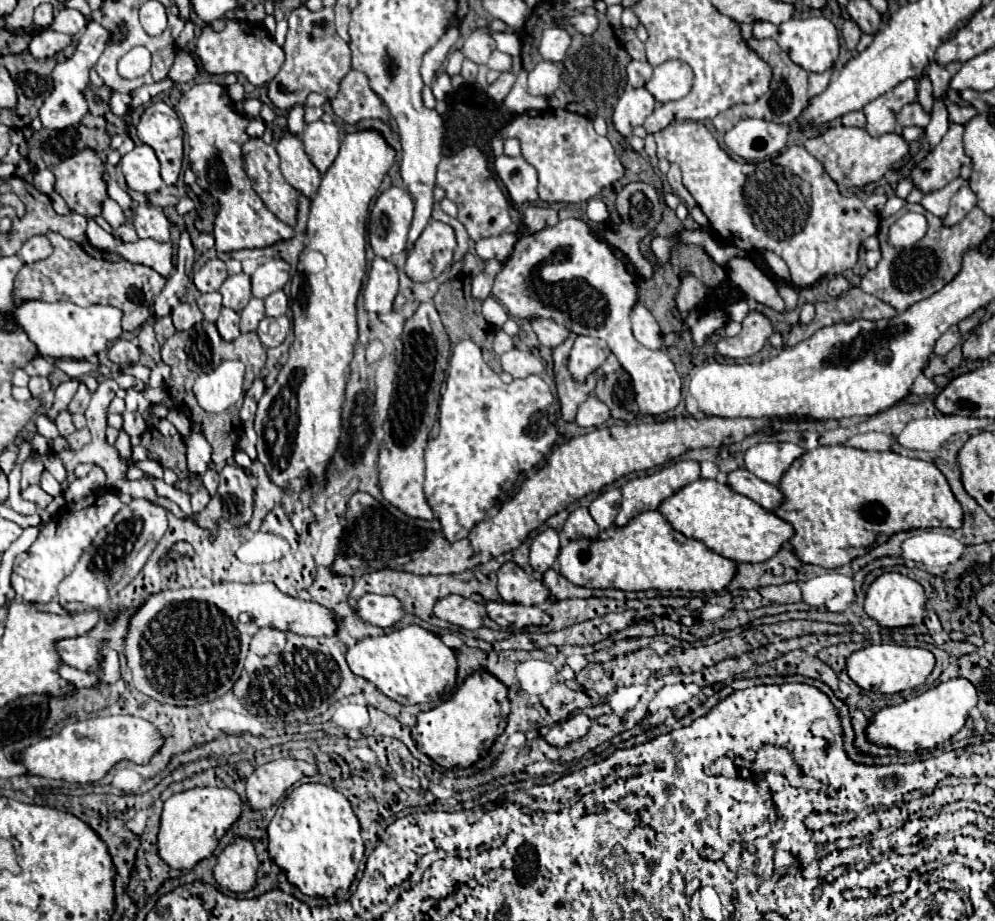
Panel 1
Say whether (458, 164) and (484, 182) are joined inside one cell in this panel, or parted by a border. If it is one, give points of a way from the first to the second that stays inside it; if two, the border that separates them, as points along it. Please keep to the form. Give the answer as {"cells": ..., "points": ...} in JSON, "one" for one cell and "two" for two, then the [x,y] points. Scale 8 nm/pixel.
{"cells":"one","points":[[471,176]]}

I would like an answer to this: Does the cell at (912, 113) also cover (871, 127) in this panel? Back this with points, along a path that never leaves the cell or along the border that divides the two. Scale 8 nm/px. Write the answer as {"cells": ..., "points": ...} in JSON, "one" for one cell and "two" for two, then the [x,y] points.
{"cells":"two","points":[[900,127],[896,121],[896,113],[900,111],[900,109],[902,109],[904,105],[908,105],[908,103],[913,103],[915,100],[917,100]]}

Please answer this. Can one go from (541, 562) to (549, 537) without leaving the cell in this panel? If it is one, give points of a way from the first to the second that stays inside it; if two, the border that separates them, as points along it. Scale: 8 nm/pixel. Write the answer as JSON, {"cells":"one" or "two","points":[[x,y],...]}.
{"cells":"one","points":[[552,552]]}

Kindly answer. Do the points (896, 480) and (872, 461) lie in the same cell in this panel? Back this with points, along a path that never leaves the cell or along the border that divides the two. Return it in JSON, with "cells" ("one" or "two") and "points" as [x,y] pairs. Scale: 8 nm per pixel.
{"cells":"one","points":[[884,478]]}

